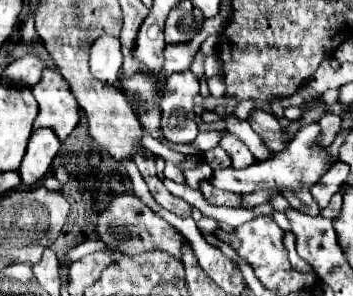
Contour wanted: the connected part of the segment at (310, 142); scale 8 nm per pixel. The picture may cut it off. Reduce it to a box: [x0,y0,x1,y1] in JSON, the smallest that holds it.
[210,123,334,193]

